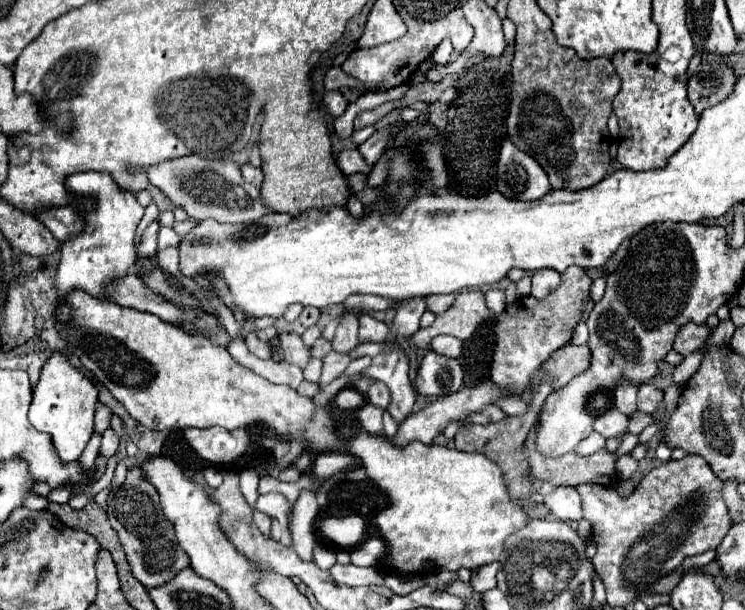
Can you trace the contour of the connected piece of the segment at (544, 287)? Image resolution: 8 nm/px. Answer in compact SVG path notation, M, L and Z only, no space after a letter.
M533 271L531 279L533 279L533 291L531 291L531 295L537 297L537 299L547 297L561 283L561 275L557 271Z

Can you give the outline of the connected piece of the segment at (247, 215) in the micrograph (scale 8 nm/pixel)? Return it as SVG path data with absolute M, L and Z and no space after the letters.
M187 155L169 159L159 165L149 167L133 167L129 165L131 173L147 173L151 185L159 187L177 207L183 207L189 217L193 219L215 219L221 223L249 223L263 215L273 213L269 207L261 203L261 189L247 183L241 175L241 165L231 159L201 159L199 155Z

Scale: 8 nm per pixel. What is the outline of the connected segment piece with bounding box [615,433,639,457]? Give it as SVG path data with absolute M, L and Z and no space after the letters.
M625 433L623 439L621 439L621 443L619 443L619 447L617 447L617 451L615 451L615 455L617 455L617 457L627 455L629 451L633 451L633 447L635 447L637 443L639 443L637 435L633 435L633 433Z

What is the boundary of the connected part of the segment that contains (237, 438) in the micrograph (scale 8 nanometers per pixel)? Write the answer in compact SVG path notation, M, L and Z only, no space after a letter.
M183 429L183 437L201 459L215 465L235 461L249 447L249 435L245 429Z

